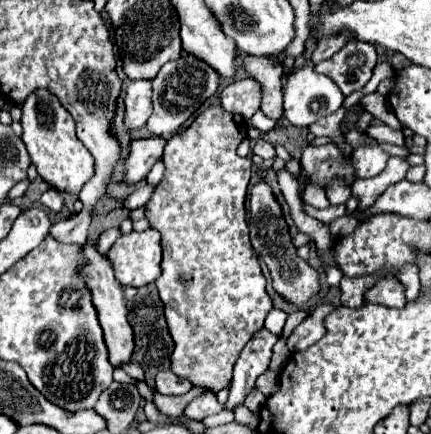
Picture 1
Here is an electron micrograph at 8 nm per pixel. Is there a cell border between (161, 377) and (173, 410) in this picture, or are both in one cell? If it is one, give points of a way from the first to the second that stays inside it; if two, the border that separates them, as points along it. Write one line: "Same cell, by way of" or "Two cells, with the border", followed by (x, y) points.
Two cells, with the border (154, 388), (158, 392), (160, 392), (160, 394), (163, 395), (183, 396), (184, 394), (187, 394), (193, 387)

